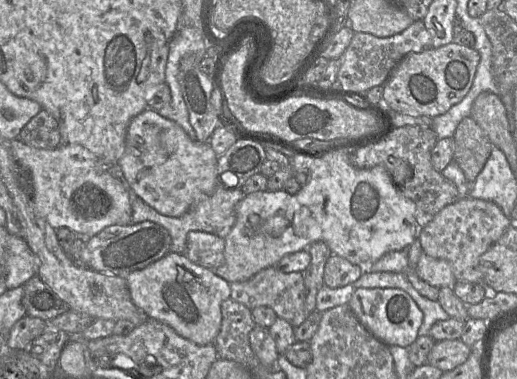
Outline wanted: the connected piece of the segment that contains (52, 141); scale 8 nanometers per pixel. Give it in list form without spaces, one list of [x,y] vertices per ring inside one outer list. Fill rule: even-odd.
[[[43,108],[22,128],[17,139],[38,149],[52,150],[62,144],[57,120]]]

